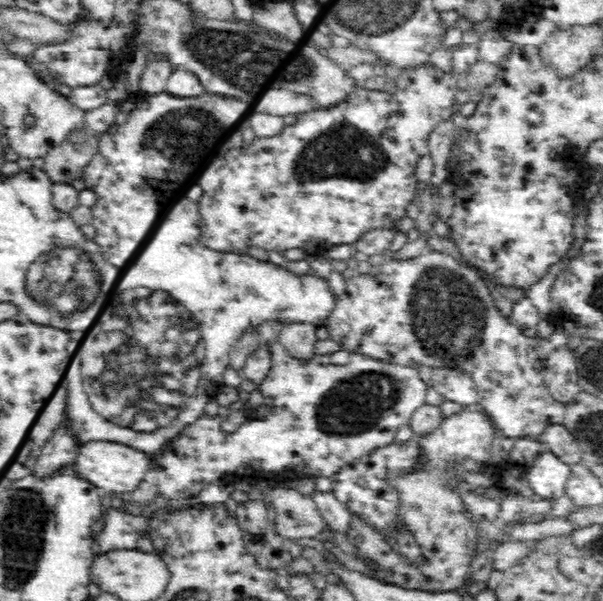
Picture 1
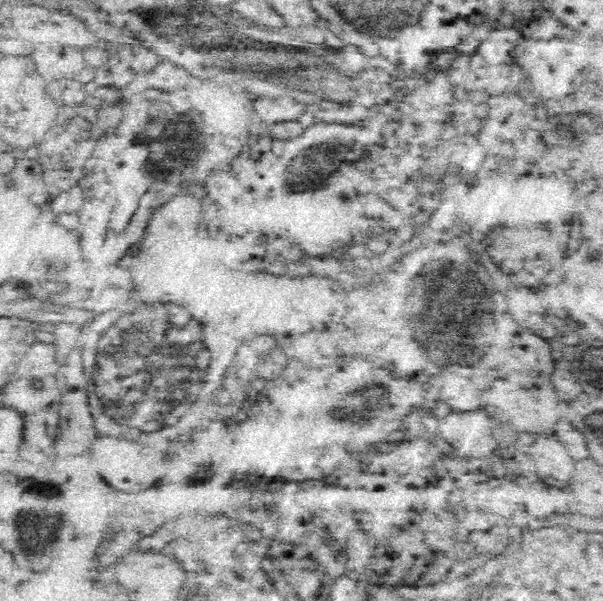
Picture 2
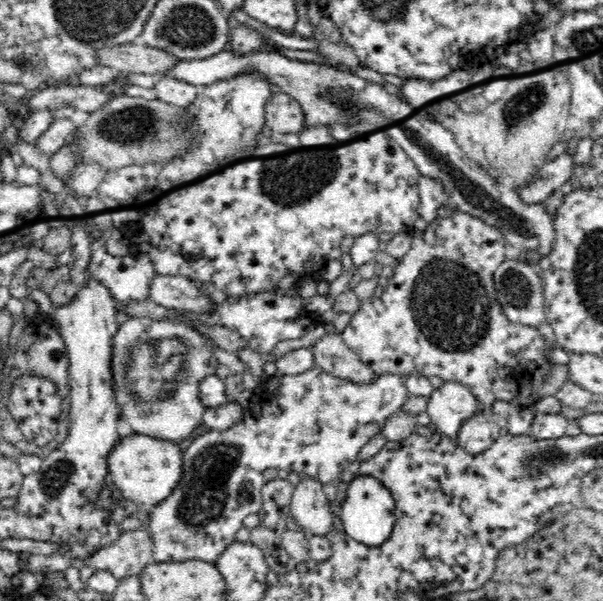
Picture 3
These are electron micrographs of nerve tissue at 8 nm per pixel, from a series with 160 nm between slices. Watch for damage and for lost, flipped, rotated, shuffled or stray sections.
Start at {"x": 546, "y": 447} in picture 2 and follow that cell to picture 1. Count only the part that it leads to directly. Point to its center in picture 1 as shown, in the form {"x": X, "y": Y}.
{"x": 548, "y": 474}

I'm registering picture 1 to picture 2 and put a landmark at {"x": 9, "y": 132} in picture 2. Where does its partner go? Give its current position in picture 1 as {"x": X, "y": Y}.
{"x": 18, "y": 138}

